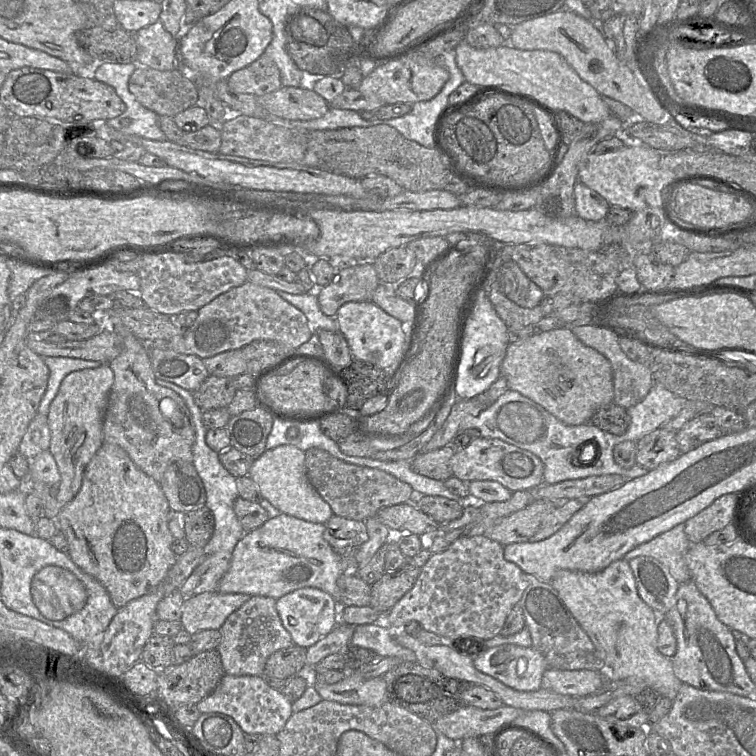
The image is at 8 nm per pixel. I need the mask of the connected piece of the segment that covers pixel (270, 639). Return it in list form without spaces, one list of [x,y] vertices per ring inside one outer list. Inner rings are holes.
[[[251,596],[227,617],[220,632],[222,639],[216,650],[220,654],[225,673],[233,676],[262,676],[271,654],[295,645],[279,617],[276,600],[266,596]]]

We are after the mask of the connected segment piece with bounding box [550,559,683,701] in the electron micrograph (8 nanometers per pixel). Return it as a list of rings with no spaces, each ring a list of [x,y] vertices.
[[[616,560],[597,573],[559,570],[550,584],[558,591],[565,606],[601,654],[607,674],[619,679],[637,677],[660,696],[672,701],[676,698],[683,683],[674,673],[672,659],[663,655],[657,648],[659,616],[639,596],[627,560]]]

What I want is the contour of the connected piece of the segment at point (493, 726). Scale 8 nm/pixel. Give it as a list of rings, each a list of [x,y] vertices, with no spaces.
[[[503,705],[496,709],[462,706],[432,723],[437,733],[455,741],[484,734],[494,734],[501,728],[515,725],[513,721],[525,711]]]

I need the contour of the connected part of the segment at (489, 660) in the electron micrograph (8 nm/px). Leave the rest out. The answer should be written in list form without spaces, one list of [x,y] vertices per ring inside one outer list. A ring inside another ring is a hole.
[[[502,644],[483,649],[481,652],[473,649],[472,653],[473,663],[477,670],[519,691],[539,690],[542,686],[543,674],[548,669],[544,656],[534,647]]]

